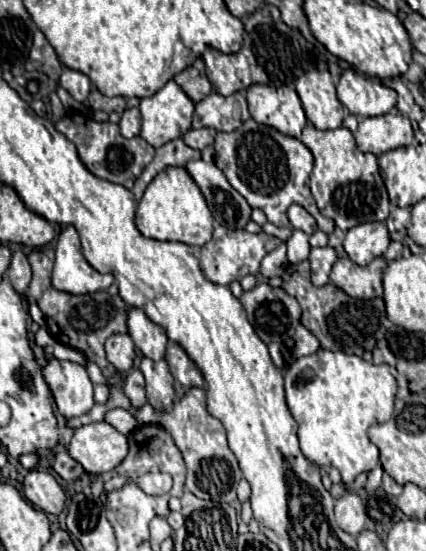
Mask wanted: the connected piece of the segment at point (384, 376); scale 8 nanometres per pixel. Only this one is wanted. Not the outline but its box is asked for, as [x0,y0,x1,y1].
[284,349,396,483]

